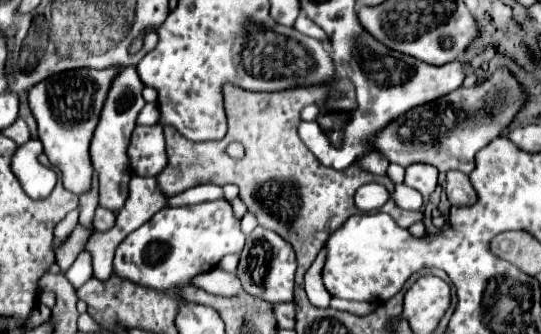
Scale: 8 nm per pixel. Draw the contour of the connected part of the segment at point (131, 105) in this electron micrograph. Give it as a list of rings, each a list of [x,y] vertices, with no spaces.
[[[123,67],[111,85],[111,91],[107,95],[107,101],[101,113],[101,121],[91,141],[91,161],[99,177],[99,203],[115,213],[125,205],[127,181],[133,177],[133,169],[127,157],[127,147],[129,147],[131,131],[135,129],[135,123],[137,123],[137,115],[145,107],[141,89],[143,89],[143,83],[135,67]]]

